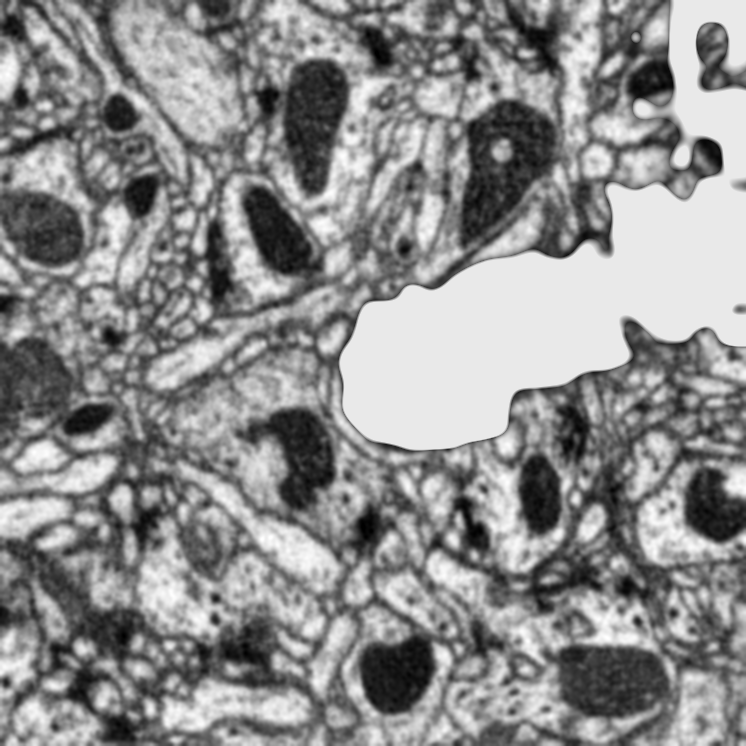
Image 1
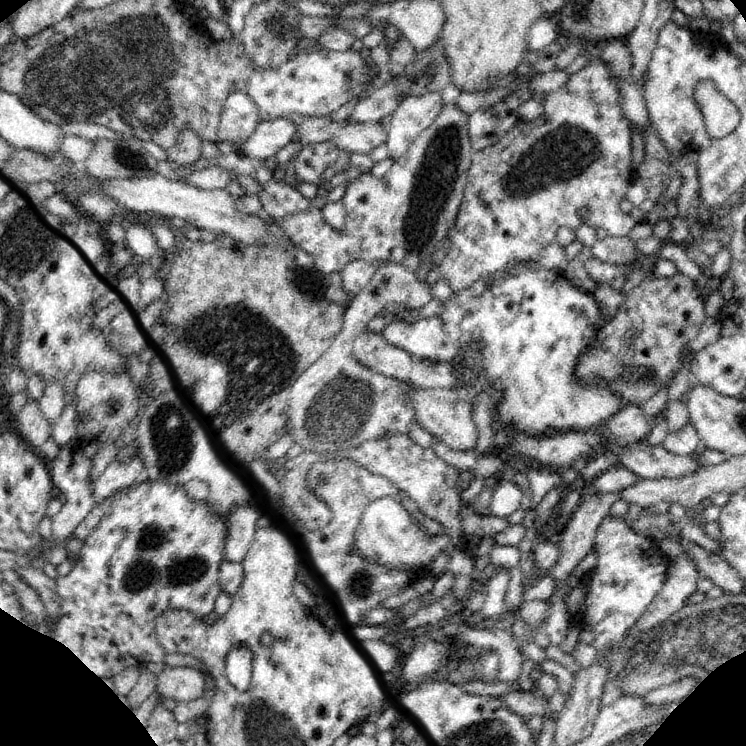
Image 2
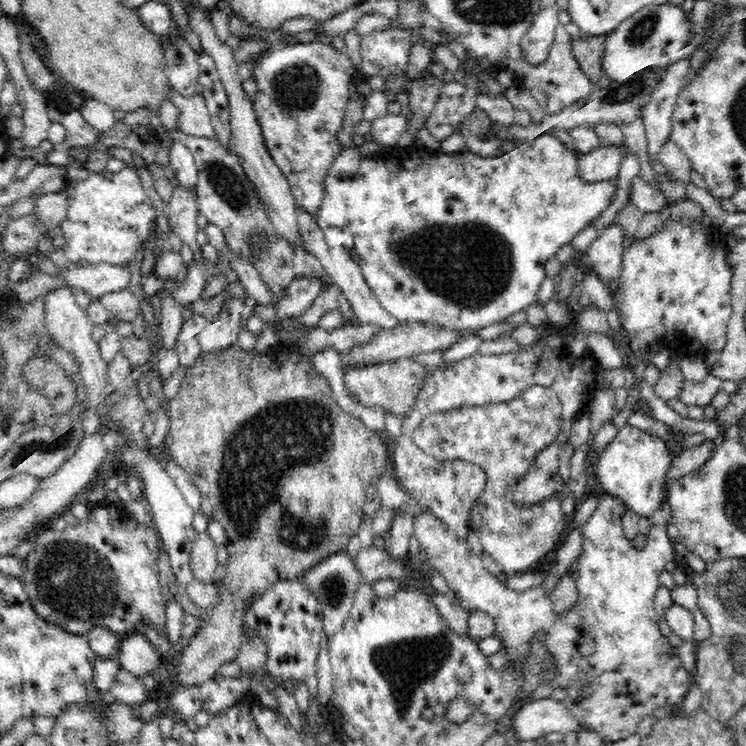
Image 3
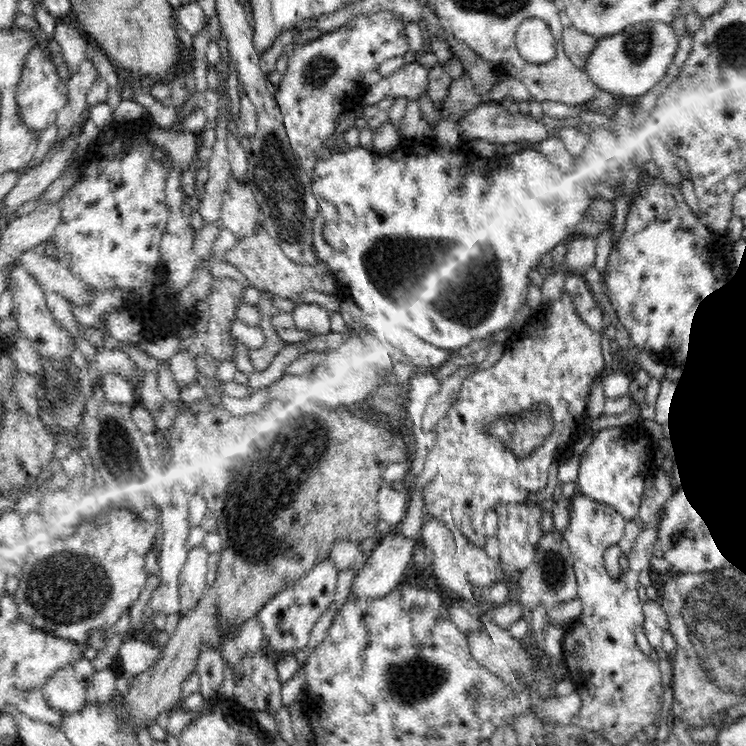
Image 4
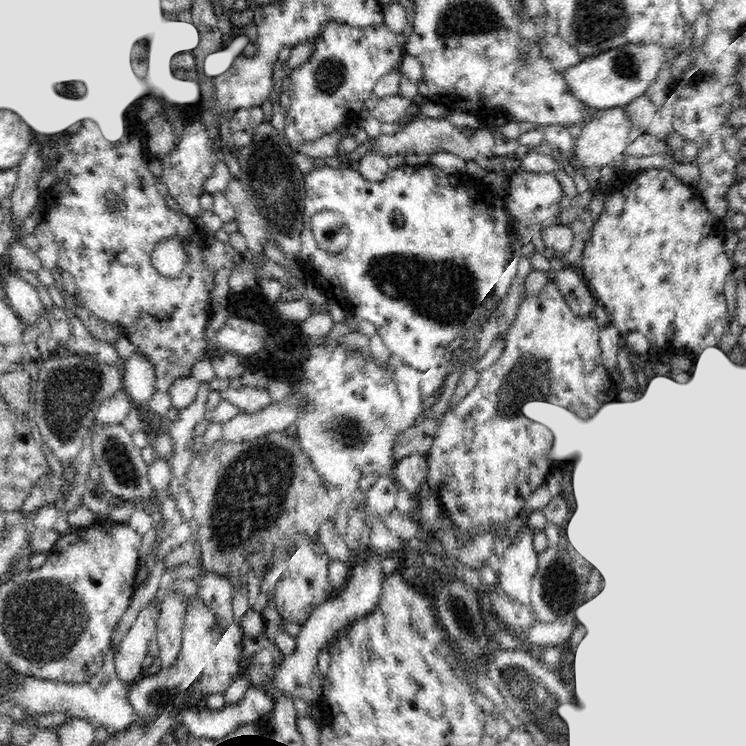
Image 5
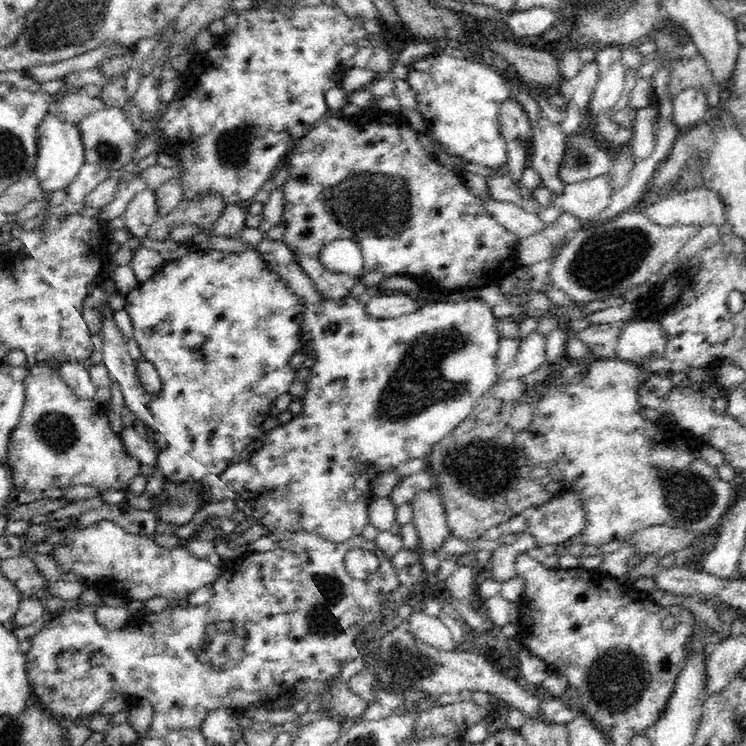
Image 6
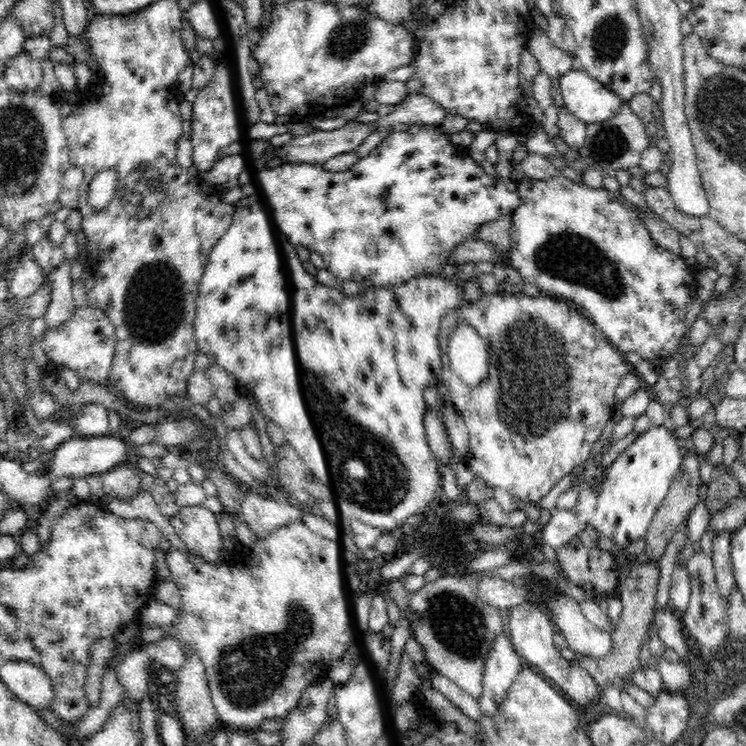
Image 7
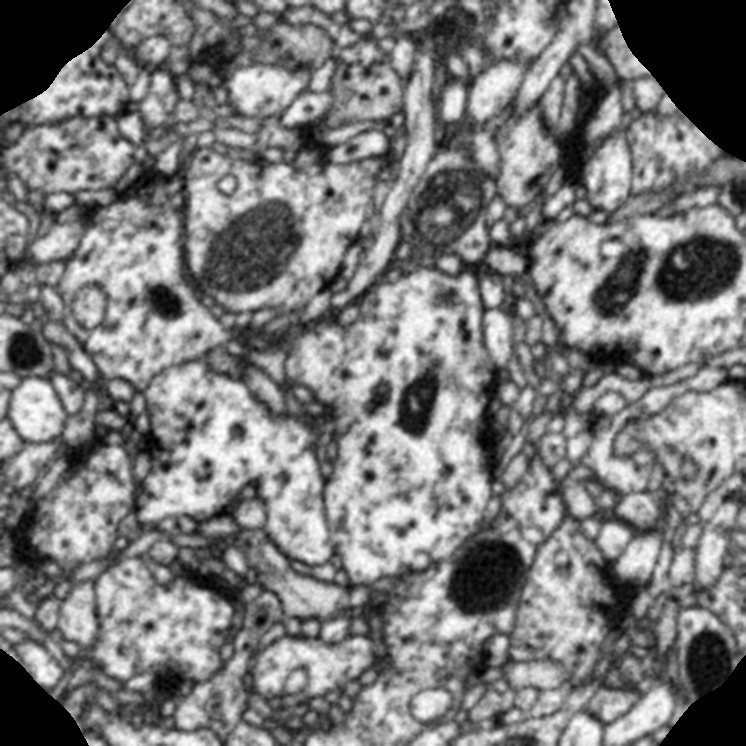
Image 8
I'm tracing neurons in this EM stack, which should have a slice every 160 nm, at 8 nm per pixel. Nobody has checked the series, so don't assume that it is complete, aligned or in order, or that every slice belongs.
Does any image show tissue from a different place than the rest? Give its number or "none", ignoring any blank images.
none

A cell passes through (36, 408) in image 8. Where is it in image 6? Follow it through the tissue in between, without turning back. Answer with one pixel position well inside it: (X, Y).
(60, 153)

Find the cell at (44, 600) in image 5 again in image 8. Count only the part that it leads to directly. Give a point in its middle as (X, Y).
(728, 429)

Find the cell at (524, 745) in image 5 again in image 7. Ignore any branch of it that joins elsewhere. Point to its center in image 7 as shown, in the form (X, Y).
(502, 666)

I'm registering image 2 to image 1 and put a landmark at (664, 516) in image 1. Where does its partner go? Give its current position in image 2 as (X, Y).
(428, 715)

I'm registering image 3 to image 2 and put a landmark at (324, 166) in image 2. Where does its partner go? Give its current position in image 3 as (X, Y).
(168, 271)

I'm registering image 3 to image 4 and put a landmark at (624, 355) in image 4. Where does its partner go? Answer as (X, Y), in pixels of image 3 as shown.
(636, 353)

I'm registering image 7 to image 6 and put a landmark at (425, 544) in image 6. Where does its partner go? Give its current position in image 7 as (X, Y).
(187, 415)

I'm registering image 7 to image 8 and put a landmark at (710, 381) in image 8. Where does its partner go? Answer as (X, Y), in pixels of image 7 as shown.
(150, 601)

